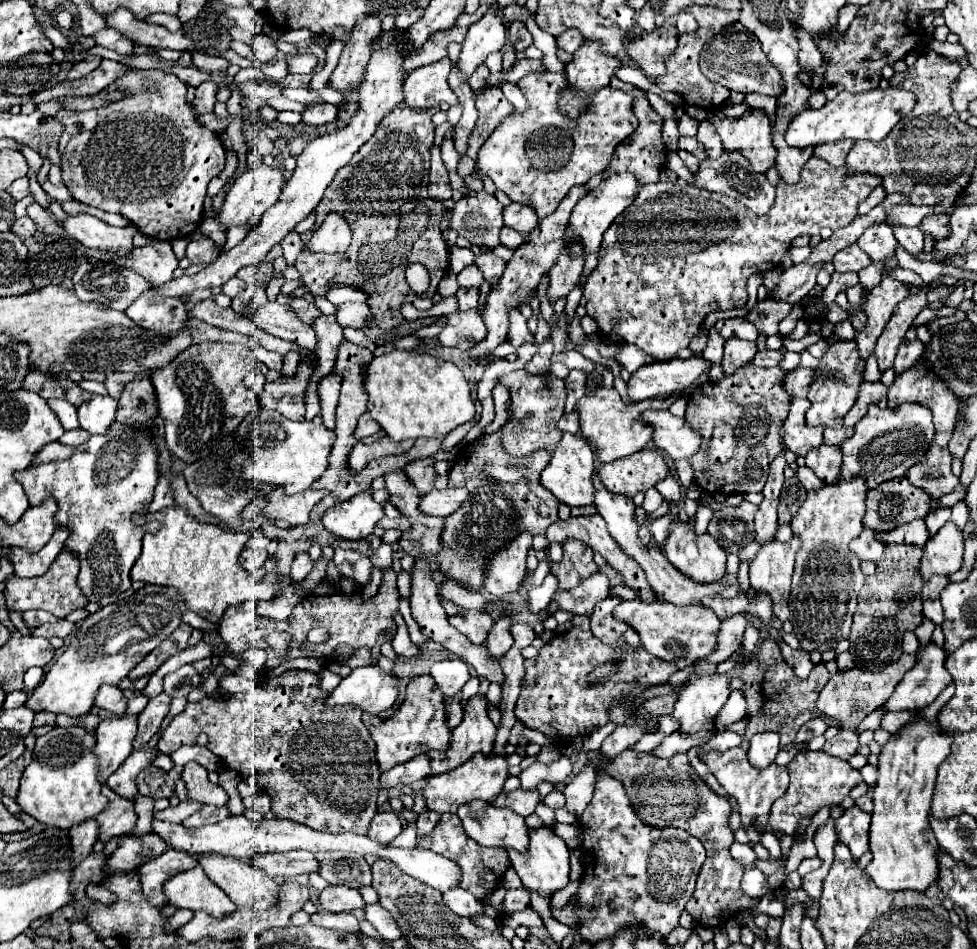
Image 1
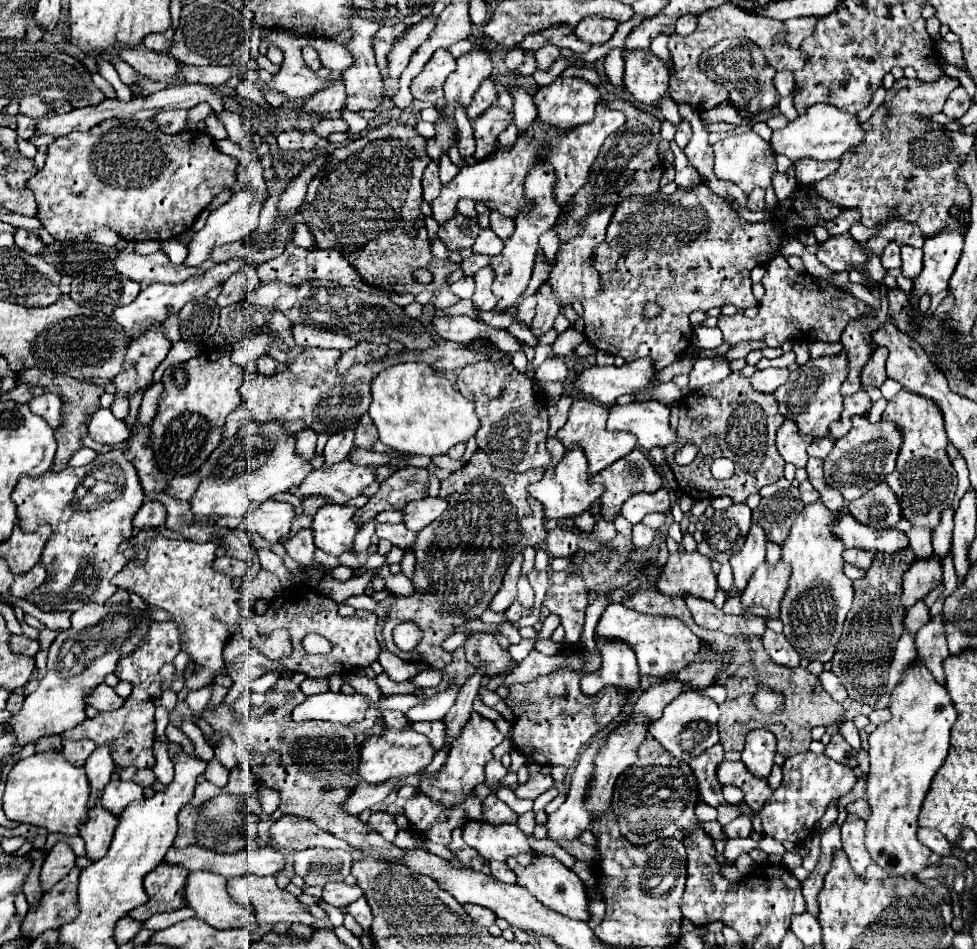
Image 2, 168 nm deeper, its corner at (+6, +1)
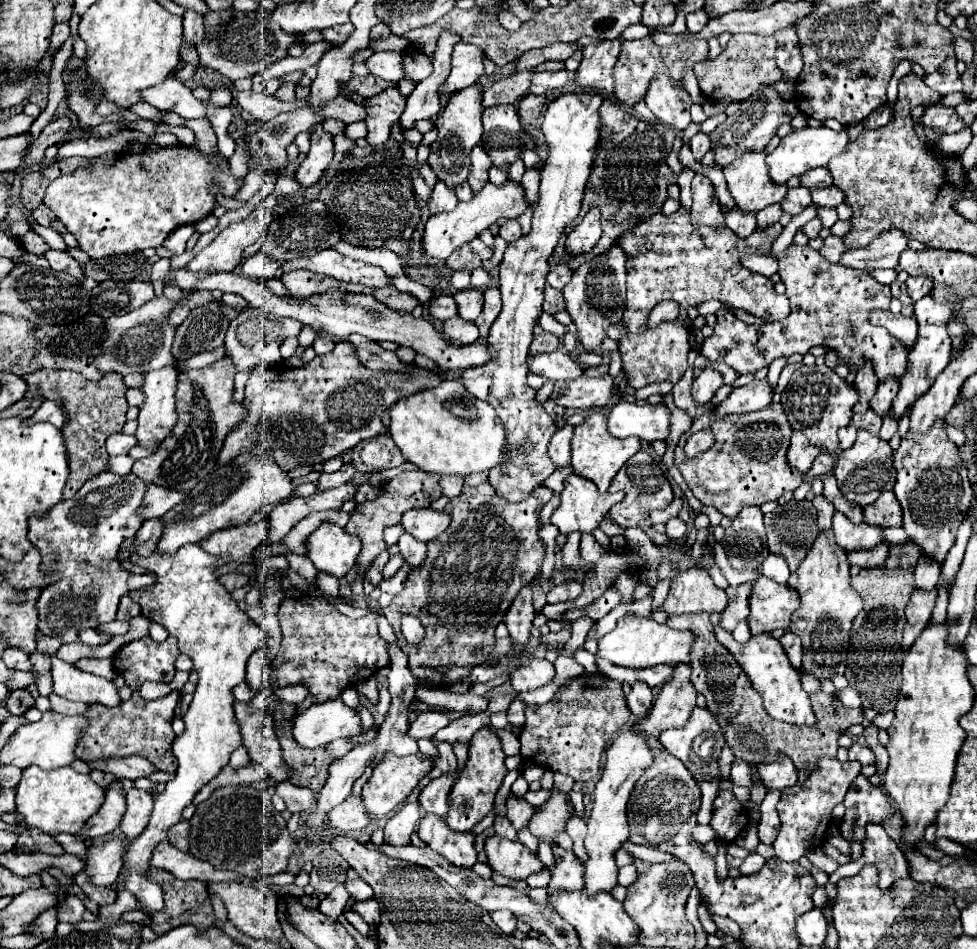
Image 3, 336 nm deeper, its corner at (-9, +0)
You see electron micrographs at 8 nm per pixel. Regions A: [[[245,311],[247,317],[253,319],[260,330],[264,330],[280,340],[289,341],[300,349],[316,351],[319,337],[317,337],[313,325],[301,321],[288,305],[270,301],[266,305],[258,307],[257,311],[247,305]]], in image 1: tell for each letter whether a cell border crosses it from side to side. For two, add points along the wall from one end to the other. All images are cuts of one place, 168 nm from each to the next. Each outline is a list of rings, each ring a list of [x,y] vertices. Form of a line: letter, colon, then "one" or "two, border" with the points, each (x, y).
A: one

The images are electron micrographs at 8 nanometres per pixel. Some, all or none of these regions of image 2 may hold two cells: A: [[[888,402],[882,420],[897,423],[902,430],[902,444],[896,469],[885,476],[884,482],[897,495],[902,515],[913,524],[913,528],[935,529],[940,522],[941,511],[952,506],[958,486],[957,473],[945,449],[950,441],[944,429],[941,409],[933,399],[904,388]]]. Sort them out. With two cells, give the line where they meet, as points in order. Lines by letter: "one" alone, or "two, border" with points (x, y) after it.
A: one

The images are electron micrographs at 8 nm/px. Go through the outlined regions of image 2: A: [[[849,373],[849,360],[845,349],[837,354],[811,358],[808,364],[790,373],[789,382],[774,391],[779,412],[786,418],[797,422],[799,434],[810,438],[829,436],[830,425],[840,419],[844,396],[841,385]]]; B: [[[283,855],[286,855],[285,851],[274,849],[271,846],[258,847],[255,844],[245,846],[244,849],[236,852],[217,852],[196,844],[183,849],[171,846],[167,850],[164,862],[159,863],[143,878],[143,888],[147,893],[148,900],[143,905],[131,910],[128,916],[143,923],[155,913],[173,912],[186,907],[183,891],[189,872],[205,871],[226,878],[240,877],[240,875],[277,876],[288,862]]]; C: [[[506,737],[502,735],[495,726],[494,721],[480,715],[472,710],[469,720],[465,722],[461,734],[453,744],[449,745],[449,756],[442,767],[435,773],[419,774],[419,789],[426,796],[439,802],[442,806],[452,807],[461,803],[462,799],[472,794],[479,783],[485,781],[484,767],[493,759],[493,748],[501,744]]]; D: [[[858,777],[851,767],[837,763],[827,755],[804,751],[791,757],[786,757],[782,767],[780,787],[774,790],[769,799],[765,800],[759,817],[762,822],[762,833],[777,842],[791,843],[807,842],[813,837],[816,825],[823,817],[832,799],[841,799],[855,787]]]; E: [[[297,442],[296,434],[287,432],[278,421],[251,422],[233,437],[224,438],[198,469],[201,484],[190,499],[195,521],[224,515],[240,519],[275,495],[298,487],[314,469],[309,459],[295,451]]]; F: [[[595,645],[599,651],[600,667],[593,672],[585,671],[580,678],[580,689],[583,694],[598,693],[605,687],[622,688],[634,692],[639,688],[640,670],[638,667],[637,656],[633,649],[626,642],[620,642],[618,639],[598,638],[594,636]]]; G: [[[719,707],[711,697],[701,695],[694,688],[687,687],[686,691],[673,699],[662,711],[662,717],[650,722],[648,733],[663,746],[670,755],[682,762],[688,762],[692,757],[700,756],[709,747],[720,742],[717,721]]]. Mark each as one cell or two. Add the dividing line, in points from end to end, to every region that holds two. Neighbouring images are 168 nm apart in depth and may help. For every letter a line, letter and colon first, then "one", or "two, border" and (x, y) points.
A: one
B: two, border (164, 862), (184, 866), (190, 871)
C: one
D: one
E: one
F: one
G: one

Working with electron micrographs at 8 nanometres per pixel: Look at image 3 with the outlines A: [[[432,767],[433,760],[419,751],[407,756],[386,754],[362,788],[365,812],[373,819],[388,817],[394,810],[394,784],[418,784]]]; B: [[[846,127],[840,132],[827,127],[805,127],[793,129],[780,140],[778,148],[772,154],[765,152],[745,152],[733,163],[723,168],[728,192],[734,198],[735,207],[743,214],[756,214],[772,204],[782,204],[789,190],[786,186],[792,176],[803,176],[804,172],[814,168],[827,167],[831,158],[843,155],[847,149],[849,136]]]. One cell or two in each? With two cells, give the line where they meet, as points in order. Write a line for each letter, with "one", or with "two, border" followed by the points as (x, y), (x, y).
A: one
B: two, border (767, 155), (764, 158), (764, 162), (769, 177), (775, 183), (785, 184)

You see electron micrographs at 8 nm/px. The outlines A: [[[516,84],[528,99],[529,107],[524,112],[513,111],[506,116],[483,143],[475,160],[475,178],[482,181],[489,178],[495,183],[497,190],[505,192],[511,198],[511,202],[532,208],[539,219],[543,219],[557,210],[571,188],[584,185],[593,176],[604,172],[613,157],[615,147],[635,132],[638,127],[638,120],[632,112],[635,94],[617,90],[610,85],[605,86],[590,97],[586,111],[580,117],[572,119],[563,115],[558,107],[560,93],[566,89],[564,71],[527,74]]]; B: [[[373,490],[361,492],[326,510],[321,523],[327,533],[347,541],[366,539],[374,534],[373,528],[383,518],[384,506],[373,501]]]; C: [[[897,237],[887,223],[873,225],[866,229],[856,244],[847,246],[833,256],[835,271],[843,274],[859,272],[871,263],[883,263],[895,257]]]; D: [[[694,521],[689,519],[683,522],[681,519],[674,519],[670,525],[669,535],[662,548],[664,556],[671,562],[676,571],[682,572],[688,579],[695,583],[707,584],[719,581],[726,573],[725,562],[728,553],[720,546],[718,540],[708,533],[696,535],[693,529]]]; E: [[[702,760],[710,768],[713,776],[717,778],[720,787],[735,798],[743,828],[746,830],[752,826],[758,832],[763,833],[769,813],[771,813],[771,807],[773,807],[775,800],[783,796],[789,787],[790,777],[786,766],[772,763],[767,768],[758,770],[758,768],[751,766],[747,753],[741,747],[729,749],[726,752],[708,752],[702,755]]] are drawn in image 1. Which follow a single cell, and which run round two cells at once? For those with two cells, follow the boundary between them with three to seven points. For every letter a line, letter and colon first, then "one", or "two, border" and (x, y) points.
A: one
B: one
C: two, border (856, 242), (865, 252), (872, 262)
D: one
E: one

